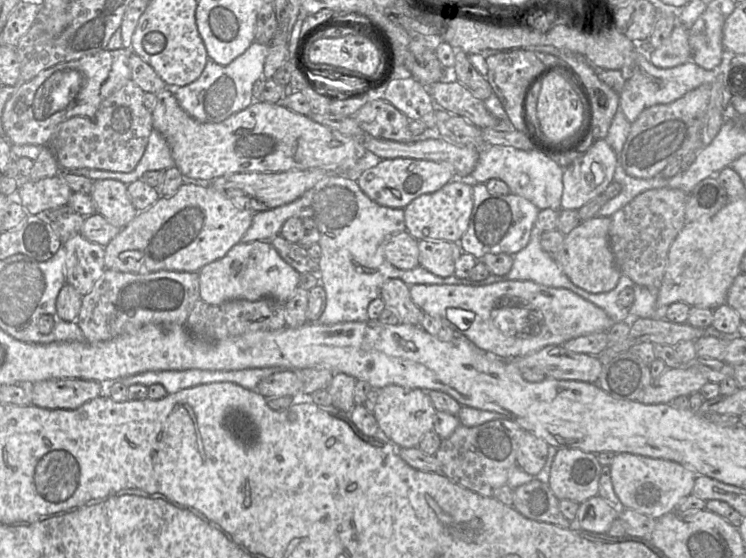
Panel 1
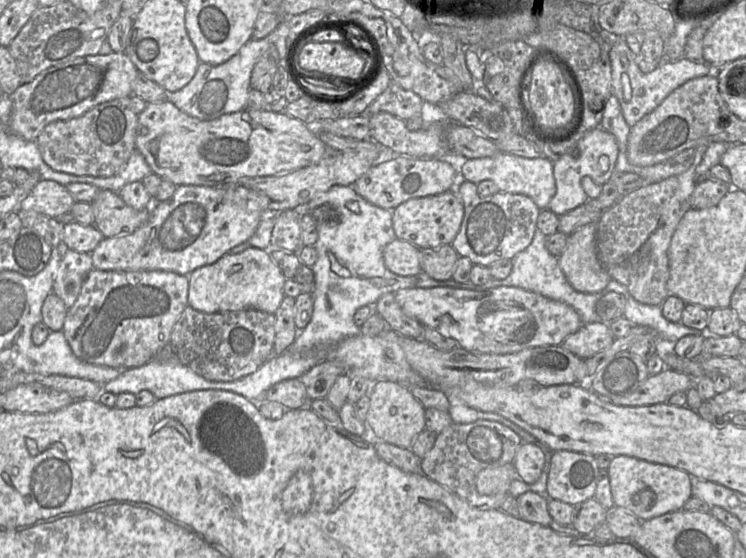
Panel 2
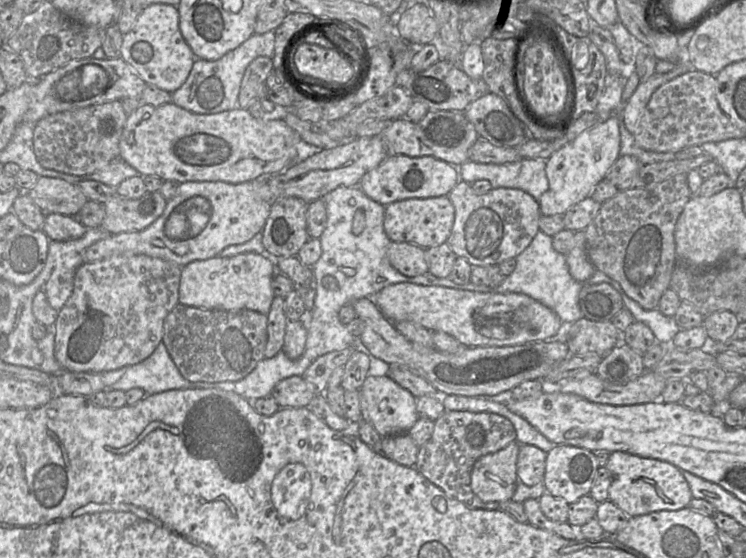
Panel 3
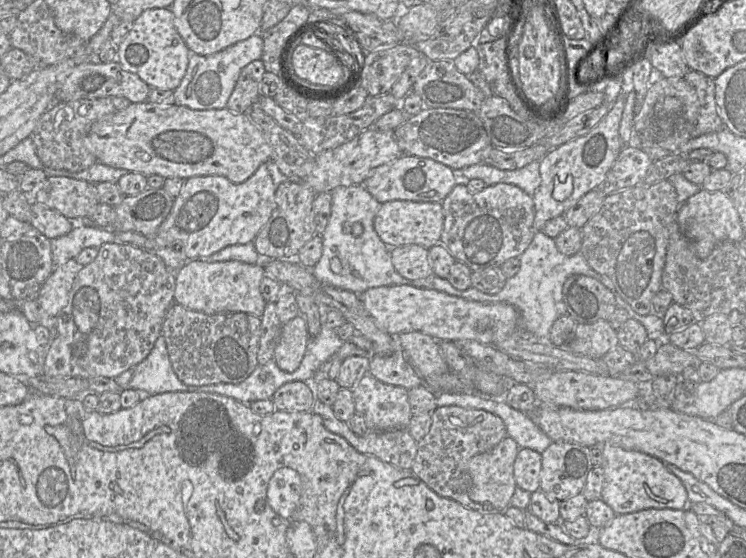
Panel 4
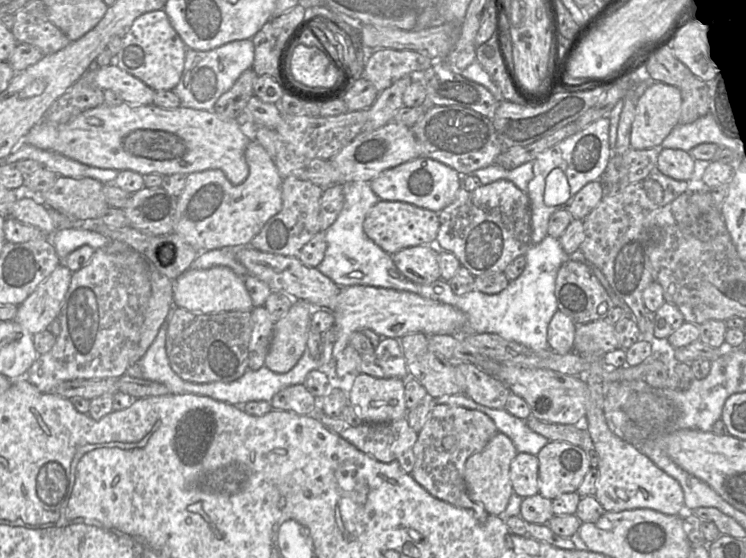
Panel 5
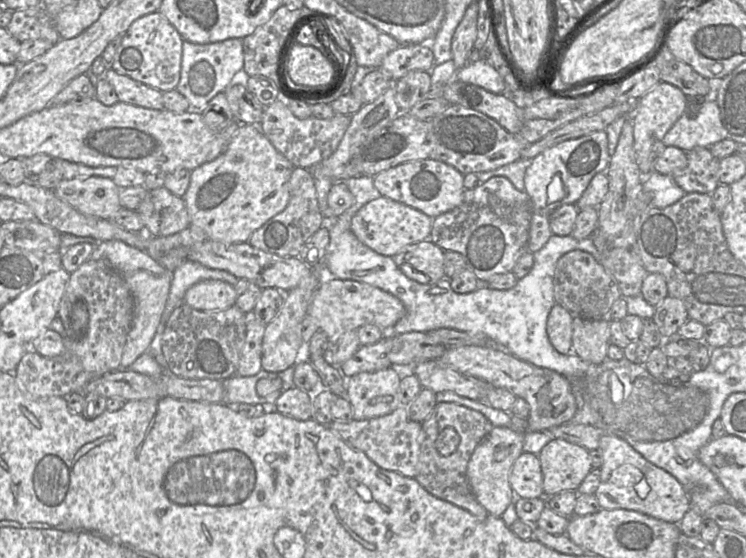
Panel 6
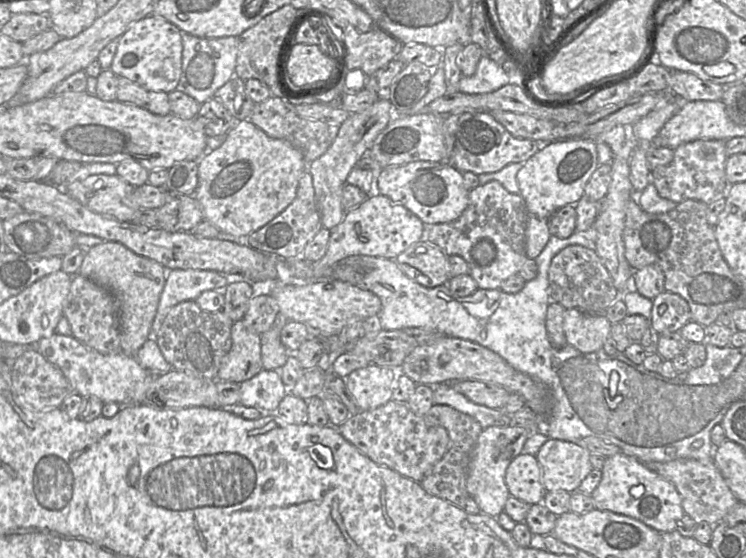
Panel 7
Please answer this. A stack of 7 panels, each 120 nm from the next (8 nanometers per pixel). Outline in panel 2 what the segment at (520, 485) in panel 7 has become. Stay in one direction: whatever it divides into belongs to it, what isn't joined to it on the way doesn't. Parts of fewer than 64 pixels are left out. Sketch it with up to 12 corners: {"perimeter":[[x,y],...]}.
{"perimeter":[[523,442],[517,449],[517,477],[535,483],[545,466],[544,450]]}

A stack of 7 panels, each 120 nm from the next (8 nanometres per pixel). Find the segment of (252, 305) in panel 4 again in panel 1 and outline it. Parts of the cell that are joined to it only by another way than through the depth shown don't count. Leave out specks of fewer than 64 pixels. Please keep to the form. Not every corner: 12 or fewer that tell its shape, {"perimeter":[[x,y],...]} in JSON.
{"perimeter":[[269,241],[239,242],[199,271],[210,305],[286,303],[300,274]]}

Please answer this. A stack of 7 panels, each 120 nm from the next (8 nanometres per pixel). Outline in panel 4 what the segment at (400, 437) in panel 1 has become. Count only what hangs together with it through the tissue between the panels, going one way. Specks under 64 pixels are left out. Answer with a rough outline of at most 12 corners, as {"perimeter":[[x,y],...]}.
{"perimeter":[[364,375],[355,413],[371,431],[407,428],[408,390]]}

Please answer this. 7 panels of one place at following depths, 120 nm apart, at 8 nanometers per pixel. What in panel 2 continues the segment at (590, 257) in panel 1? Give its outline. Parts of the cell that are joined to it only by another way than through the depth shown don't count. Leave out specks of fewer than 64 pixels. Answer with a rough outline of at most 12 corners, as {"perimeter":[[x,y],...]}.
{"perimeter":[[597,223],[568,236],[559,265],[579,292],[612,280],[596,252]]}

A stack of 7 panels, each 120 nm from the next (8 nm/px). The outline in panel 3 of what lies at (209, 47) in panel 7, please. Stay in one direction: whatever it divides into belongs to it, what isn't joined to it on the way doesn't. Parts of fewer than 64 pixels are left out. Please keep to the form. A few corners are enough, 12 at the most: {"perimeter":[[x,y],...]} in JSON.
{"perimeter":[[274,31],[218,60],[195,59],[172,103],[196,114],[238,108],[246,68],[272,59]]}

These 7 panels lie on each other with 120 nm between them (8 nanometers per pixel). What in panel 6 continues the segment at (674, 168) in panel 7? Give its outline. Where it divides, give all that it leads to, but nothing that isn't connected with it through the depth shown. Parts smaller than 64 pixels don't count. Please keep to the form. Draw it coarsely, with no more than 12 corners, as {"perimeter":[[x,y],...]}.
{"perimeter":[[706,147],[687,152],[673,173],[686,193],[712,194],[720,160]]}

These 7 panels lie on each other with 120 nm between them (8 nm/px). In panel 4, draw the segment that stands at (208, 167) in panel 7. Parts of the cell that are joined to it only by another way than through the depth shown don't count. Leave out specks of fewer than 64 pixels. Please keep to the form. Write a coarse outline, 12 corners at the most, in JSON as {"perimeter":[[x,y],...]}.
{"perimeter":[[266,163],[190,177],[153,236],[189,260],[253,242],[276,208]]}

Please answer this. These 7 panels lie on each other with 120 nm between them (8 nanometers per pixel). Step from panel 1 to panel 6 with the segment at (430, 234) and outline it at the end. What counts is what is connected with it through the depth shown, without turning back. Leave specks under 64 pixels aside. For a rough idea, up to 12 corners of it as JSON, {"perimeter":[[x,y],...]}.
{"perimeter":[[381,195],[358,210],[351,231],[394,257],[429,239],[431,217]]}

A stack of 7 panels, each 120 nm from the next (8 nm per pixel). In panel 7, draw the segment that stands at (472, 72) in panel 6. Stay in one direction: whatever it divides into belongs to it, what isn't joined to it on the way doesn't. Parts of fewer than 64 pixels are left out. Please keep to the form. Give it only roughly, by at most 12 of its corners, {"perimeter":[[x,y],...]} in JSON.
{"perimeter":[[483,55],[473,76],[462,76],[458,90],[477,95],[509,84],[509,75]]}

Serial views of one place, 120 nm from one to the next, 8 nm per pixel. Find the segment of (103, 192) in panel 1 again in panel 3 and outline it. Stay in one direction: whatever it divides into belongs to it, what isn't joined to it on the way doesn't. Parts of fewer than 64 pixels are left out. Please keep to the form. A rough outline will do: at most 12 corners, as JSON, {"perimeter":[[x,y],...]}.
{"perimeter":[[160,191],[138,199],[115,194],[99,227],[108,234],[144,230],[162,215]]}

